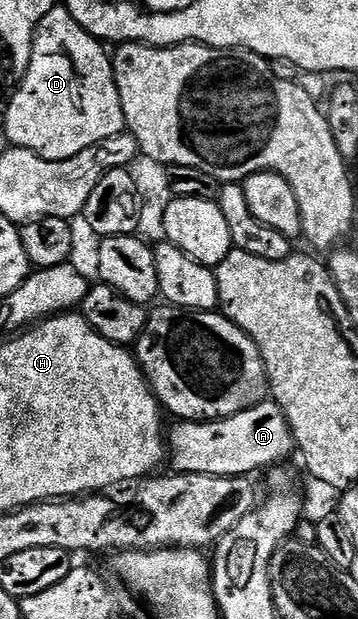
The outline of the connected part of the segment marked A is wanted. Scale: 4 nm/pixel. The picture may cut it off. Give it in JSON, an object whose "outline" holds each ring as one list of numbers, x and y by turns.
{"outline":[[271,400,229,418,207,422,180,420,175,425,170,430,170,466,172,462,171,469,177,474,242,478,255,475,255,470,267,471,294,454,290,424,279,404]]}

